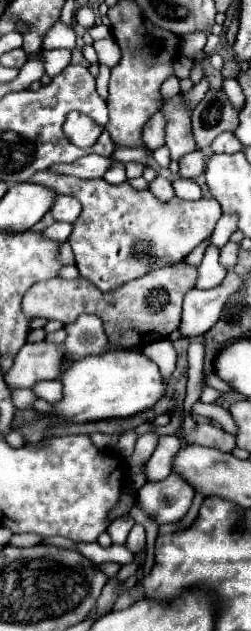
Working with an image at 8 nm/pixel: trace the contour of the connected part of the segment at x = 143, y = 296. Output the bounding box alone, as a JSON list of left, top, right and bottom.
[21,260,197,348]

